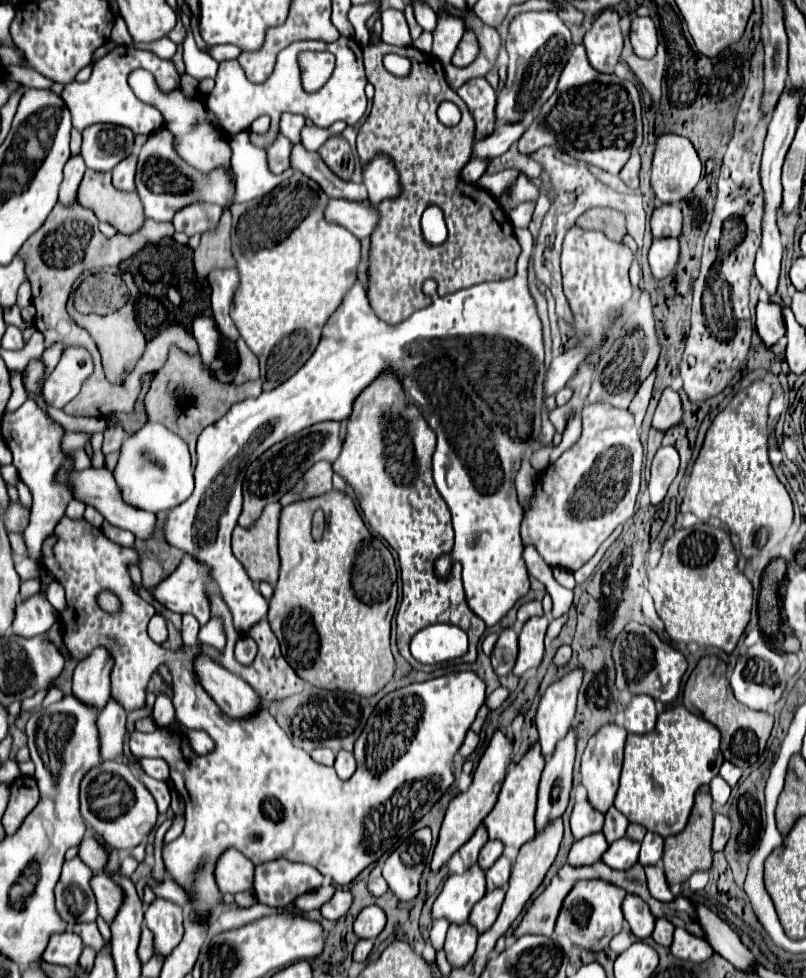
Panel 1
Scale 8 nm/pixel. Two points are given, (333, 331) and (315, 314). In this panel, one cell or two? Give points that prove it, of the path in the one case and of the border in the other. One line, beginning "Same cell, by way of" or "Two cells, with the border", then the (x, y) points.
Two cells, with the border (297, 372), (316, 351), (326, 322), (340, 307), (349, 289), (352, 289), (358, 280)

